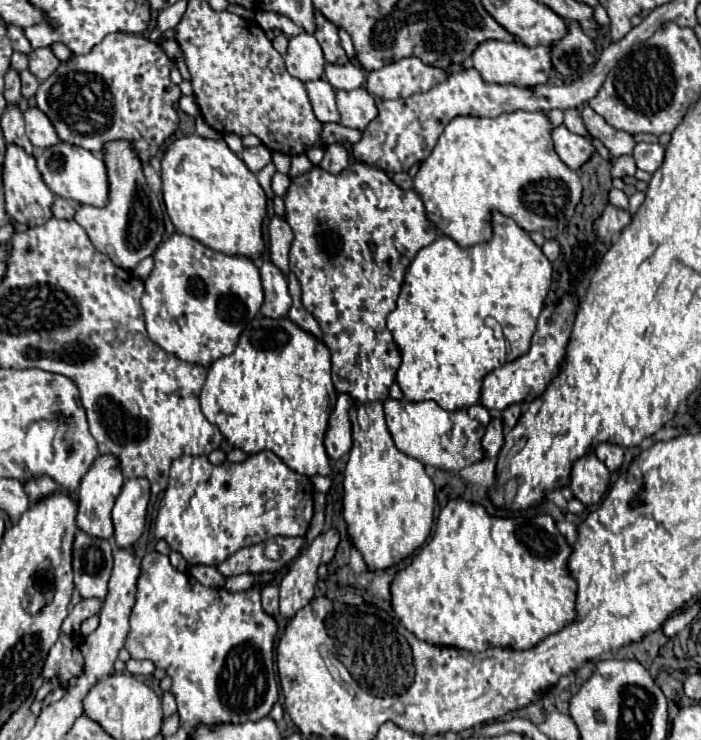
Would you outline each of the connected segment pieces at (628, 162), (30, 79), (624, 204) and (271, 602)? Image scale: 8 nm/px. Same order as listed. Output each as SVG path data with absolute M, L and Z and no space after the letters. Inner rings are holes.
M622 155L612 161L612 177L634 175L634 171L636 171L636 163L634 163L632 155Z
M26 69L26 71L22 71L20 73L20 79L22 79L22 97L24 99L30 99L30 97L34 97L34 93L36 93L36 89L38 89L38 79Z
M610 189L610 193L608 193L608 201L610 201L614 207L628 209L628 197L626 197L626 193L620 191L620 189Z
M266 585L262 589L262 607L268 615L278 617L278 587L276 585Z

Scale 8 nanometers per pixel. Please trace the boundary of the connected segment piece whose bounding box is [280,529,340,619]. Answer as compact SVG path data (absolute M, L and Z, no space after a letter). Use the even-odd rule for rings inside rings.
M336 529L320 533L300 555L292 561L288 573L280 581L280 615L290 619L298 609L314 599L316 571L320 563L332 561L340 537Z

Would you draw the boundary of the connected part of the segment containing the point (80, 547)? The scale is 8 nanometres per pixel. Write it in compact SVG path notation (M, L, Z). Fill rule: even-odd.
M82 531L76 533L72 545L72 571L74 587L80 591L82 599L106 597L112 563L112 547L106 539L90 537Z

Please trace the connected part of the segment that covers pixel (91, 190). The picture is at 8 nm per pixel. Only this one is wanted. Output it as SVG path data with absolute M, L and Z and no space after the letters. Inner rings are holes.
M56 143L48 149L44 149L36 157L38 171L48 185L48 189L64 199L72 199L80 205L94 205L102 207L108 201L108 175L106 175L106 163L100 155L94 155L82 147L70 145L70 143Z

